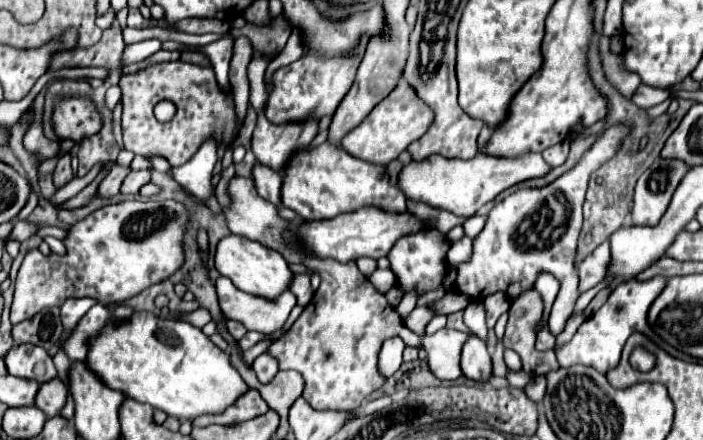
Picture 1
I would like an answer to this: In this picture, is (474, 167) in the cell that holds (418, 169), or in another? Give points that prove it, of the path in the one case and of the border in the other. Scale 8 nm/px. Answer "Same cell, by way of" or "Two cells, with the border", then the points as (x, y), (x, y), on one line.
Same cell, by way of (447, 180)

